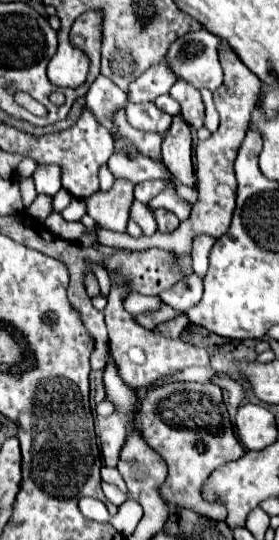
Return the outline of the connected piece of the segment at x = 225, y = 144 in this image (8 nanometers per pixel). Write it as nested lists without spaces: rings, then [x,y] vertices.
[[[222,40],[222,44],[220,44],[220,64],[222,64],[222,70],[224,70],[224,84],[222,84],[222,88],[218,88],[218,92],[214,92],[214,104],[216,104],[216,110],[218,110],[222,122],[220,122],[218,130],[206,142],[198,142],[198,146],[196,146],[198,202],[194,204],[190,216],[184,222],[180,222],[176,232],[170,232],[170,234],[158,232],[150,238],[146,238],[146,236],[132,238],[130,234],[116,234],[116,232],[98,228],[98,226],[96,228],[84,228],[84,226],[80,226],[80,222],[66,222],[60,214],[52,214],[44,220],[44,224],[50,228],[50,232],[54,236],[76,242],[80,238],[80,234],[94,234],[96,242],[104,244],[104,246],[118,246],[118,248],[126,248],[126,250],[146,250],[146,248],[156,246],[156,248],[162,248],[166,252],[174,252],[174,254],[190,254],[192,242],[194,242],[196,236],[208,234],[208,236],[218,240],[222,234],[226,234],[226,230],[230,226],[232,212],[234,212],[234,204],[236,204],[234,160],[236,160],[240,144],[246,138],[250,114],[252,114],[252,108],[254,108],[258,94],[262,90],[262,82],[258,80],[258,76],[254,76],[254,72],[250,72],[246,68],[246,64],[242,64],[238,54],[226,44],[226,40]]]

